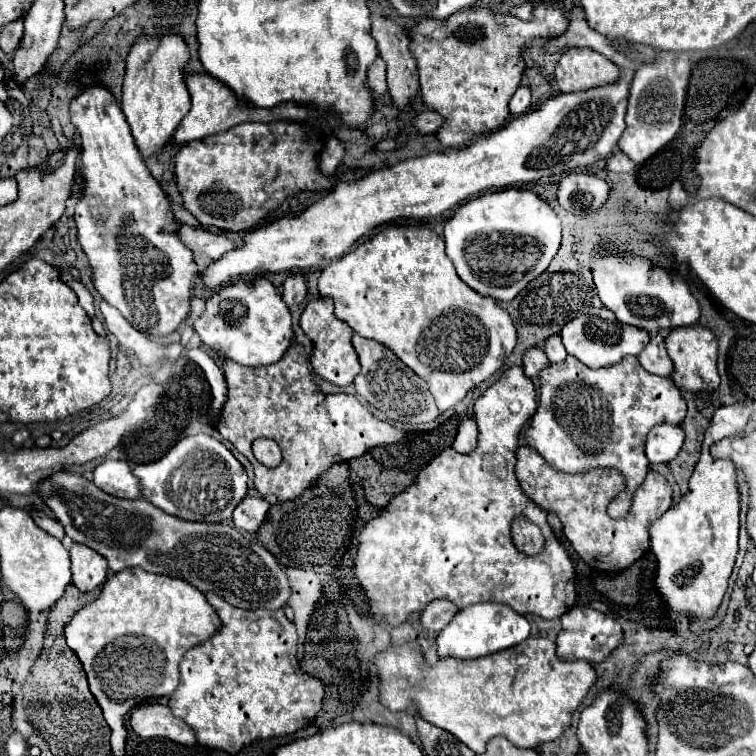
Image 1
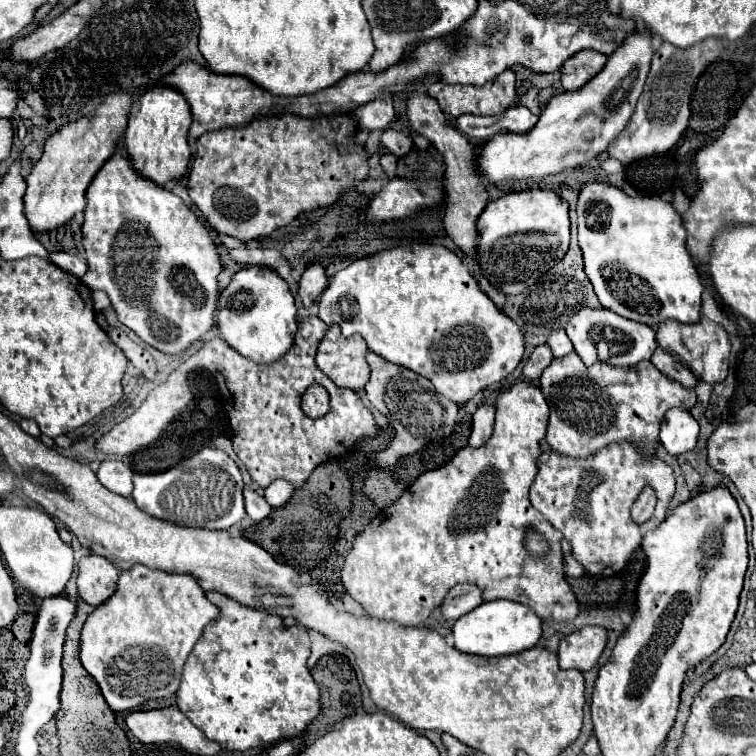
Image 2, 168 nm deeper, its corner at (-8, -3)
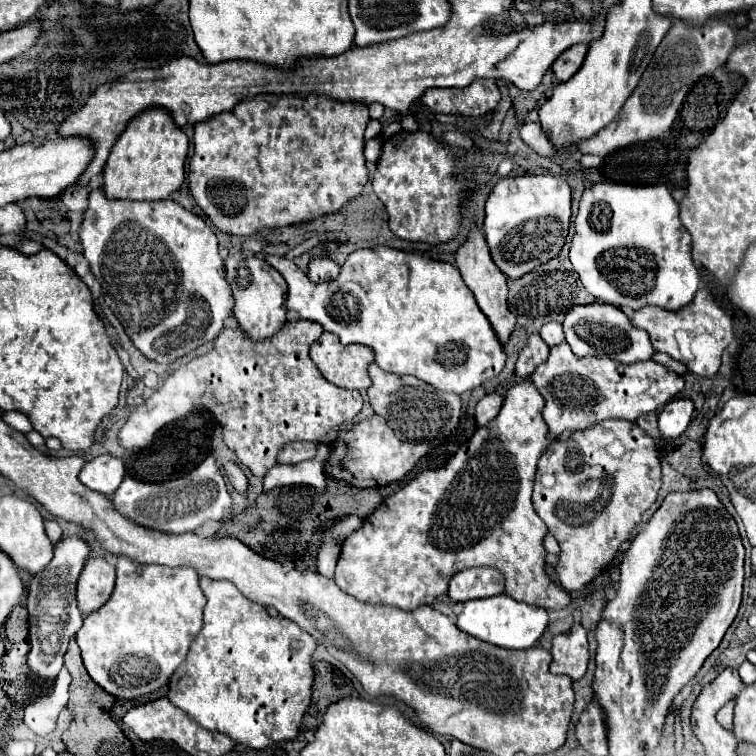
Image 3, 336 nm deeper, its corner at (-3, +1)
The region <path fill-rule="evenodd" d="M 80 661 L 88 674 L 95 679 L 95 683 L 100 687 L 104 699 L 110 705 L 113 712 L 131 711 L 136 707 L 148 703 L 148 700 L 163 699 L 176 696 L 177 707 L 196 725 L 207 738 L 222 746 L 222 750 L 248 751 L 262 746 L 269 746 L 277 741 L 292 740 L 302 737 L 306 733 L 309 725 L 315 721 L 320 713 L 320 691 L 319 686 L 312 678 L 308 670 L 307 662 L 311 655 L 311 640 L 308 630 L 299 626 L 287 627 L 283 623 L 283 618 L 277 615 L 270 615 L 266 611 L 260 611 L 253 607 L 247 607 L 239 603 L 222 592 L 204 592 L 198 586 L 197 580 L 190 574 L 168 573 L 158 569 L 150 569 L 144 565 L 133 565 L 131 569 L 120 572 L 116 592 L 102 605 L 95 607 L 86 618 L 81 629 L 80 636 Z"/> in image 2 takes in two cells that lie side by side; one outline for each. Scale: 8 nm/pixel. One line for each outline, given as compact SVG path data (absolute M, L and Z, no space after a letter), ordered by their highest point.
M133 565L131 569L120 572L114 595L95 607L86 618L80 636L80 661L95 679L113 712L131 711L150 699L175 695L188 654L202 635L204 627L218 616L218 607L210 602L192 575Z
M208 591L205 594L218 607L219 616L204 627L186 658L181 683L175 693L177 707L207 738L228 752L248 751L282 739L302 737L321 708L319 686L307 666L311 655L308 630L299 624L287 627L283 618L247 607L222 592Z

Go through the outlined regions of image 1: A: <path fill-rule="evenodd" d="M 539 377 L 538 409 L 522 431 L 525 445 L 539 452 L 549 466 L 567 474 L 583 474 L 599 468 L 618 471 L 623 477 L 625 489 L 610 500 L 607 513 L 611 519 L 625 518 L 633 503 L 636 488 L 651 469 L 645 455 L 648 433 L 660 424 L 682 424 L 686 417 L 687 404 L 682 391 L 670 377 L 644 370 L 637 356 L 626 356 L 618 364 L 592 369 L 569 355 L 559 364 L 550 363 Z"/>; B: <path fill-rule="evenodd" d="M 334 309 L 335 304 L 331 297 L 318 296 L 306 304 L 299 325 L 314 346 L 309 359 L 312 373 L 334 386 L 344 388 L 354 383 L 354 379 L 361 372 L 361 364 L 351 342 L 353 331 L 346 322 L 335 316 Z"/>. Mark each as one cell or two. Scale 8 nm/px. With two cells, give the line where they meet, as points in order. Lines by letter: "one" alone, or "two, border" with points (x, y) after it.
A: one
B: one

